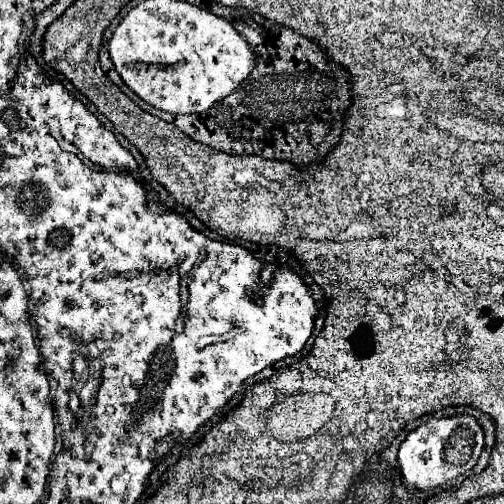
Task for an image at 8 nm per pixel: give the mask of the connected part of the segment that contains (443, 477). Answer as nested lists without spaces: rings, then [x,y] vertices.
[[[453,416],[453,418],[433,418],[427,424],[415,428],[407,434],[405,442],[399,448],[397,464],[401,470],[401,484],[407,490],[433,494],[435,488],[445,486],[449,480],[455,480],[467,474],[479,460],[483,450],[483,428],[471,416]]]

